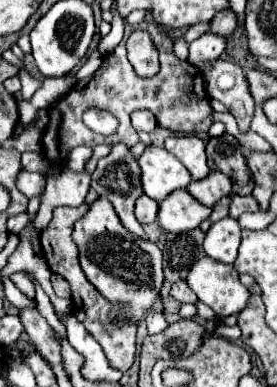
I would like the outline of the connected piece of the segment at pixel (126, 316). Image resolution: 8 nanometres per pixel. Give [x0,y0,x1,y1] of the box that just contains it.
[72,197,162,325]

